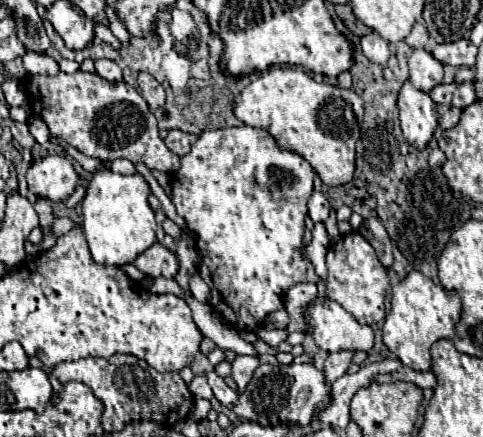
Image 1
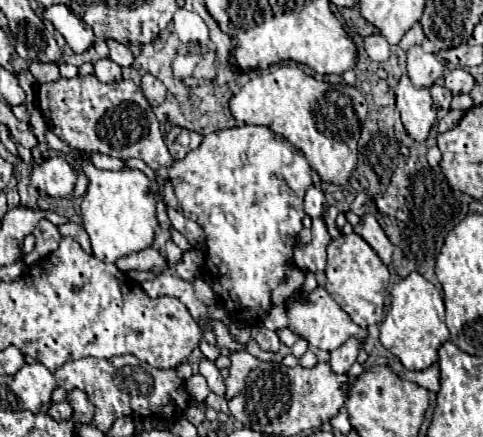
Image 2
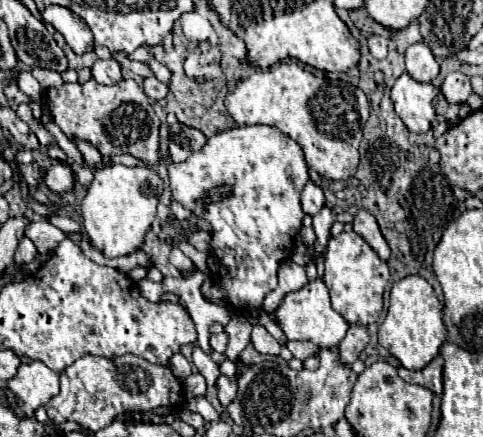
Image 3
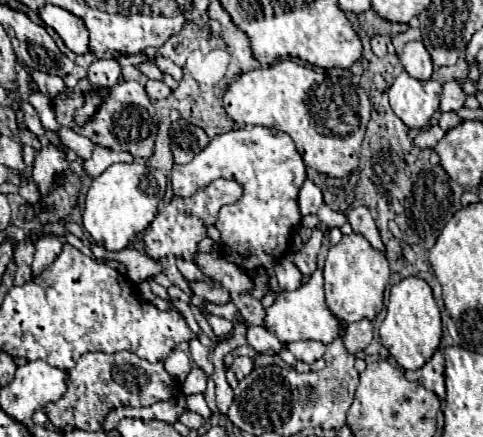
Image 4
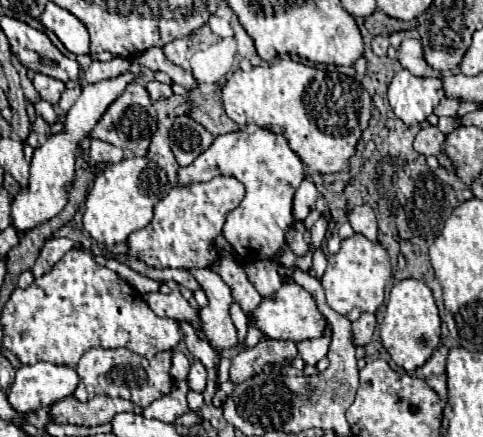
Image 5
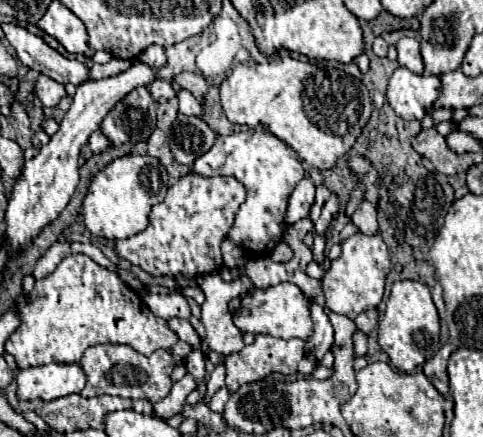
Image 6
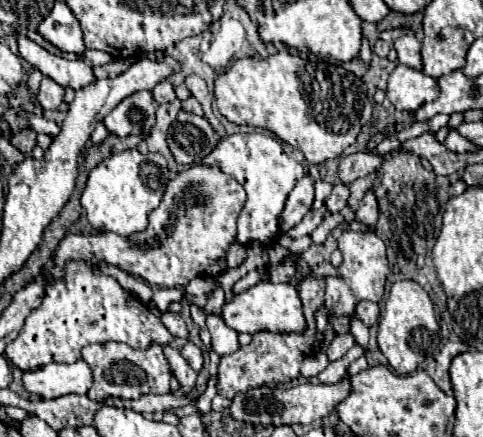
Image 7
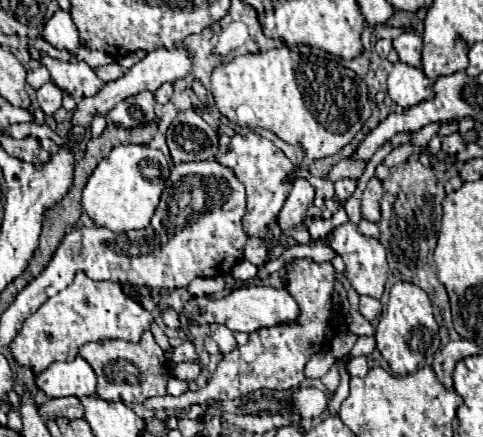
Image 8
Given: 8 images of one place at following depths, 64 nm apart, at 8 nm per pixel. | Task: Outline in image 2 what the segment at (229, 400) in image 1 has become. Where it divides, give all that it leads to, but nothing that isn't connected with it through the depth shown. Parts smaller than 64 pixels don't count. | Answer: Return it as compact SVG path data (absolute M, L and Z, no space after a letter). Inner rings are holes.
M202 356L198 360L198 368L200 368L200 374L206 378L210 390L216 392L218 396L224 396L224 382L222 382L222 376L220 376L220 370L216 368L216 364Z

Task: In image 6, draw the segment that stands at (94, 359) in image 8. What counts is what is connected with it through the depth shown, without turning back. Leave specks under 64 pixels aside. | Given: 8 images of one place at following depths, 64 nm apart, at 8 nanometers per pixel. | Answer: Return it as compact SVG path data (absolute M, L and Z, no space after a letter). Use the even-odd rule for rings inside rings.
M100 344L100 346L90 346L82 360L80 360L88 384L82 392L82 396L92 398L100 394L112 394L112 396L122 396L122 398L148 398L152 402L158 402L168 396L172 388L170 374L174 370L174 360L168 350L156 350L150 356L144 356L136 352L130 346L124 344Z

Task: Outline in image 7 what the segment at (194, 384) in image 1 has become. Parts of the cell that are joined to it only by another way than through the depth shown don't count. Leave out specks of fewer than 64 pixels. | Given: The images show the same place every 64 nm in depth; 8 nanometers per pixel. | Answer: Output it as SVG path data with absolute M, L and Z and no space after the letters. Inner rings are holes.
M188 342L188 344L180 350L180 354L186 358L186 362L188 362L196 372L200 372L200 368L202 368L202 352L200 352L200 348L196 348L192 342Z

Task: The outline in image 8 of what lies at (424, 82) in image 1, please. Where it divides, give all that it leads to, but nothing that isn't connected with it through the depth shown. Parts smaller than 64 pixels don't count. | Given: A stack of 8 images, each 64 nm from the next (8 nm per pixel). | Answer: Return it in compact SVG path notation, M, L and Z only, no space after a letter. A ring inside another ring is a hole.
M404 32L398 38L394 38L394 48L400 56L400 62L412 64L416 68L422 66L420 62L420 52L422 52L422 38L412 34L412 32Z

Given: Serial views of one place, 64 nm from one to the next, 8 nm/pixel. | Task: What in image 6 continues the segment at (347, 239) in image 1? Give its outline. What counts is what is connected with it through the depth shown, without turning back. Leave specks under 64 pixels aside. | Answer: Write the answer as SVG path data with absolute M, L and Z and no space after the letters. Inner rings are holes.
M356 232L340 242L342 256L332 262L330 272L322 278L322 290L326 296L326 306L354 320L362 310L374 308L380 304L384 294L384 282L390 272L390 256L384 240L378 234L362 234Z

